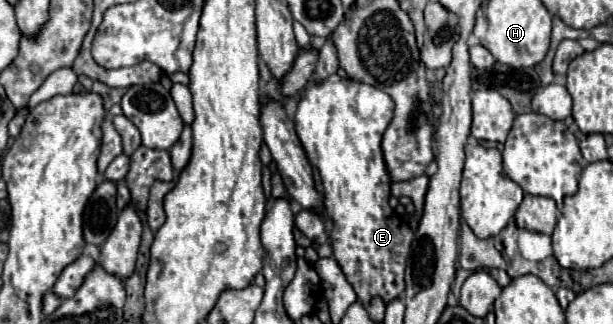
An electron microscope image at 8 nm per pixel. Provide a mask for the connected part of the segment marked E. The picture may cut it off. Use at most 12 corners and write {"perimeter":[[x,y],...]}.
{"perimeter":[[339,75],[295,113],[333,255],[363,305],[405,291],[387,93]]}

